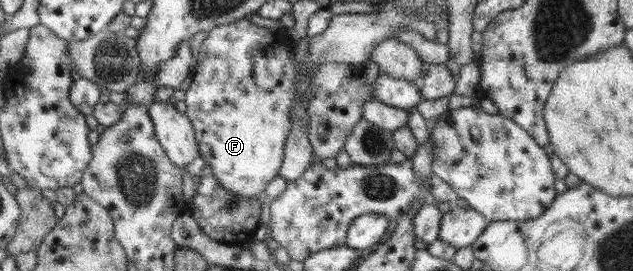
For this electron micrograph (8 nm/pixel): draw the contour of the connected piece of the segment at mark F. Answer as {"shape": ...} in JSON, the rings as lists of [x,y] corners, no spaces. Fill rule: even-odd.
{"shape":[[[246,19],[238,20],[226,25],[220,25],[215,27],[214,30],[208,32],[208,37],[201,43],[200,59],[193,68],[193,80],[186,91],[185,105],[187,107],[186,115],[194,126],[198,145],[201,151],[201,157],[204,159],[207,165],[207,171],[213,173],[216,179],[229,191],[240,197],[258,197],[260,193],[264,193],[264,189],[268,187],[268,183],[280,175],[280,167],[283,166],[285,156],[285,145],[288,136],[292,131],[292,111],[294,111],[294,101],[296,95],[297,83],[297,66],[295,63],[296,47],[293,47],[293,51],[290,51],[290,47],[286,47],[286,41],[282,43],[282,39],[278,39],[277,32],[270,32],[265,28],[258,27],[247,21]]]}

